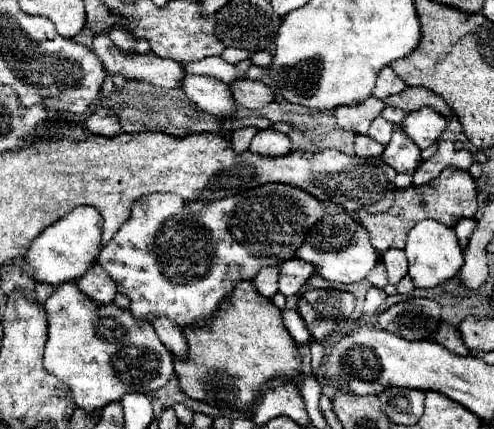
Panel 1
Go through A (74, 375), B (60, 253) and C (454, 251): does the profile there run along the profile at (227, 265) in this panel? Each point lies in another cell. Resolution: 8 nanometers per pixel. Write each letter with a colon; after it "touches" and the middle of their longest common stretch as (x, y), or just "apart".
A: touches (138, 319)
B: touches (98, 254)
C: apart

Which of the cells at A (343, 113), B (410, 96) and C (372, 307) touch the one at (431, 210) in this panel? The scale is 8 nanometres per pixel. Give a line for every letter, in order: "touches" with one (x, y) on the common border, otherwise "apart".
A: apart
B: apart
C: apart

